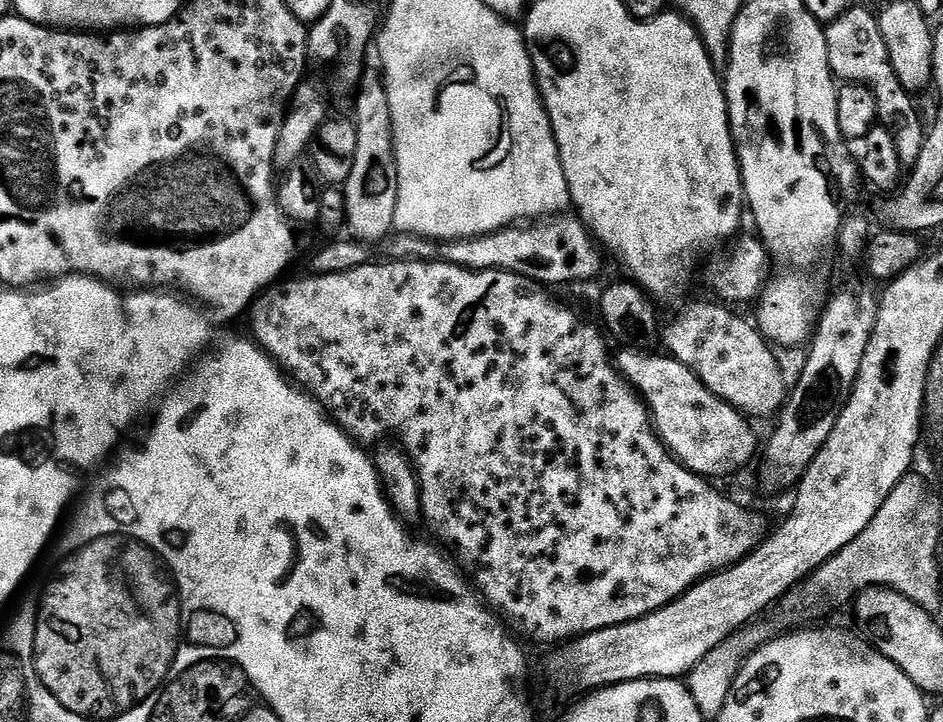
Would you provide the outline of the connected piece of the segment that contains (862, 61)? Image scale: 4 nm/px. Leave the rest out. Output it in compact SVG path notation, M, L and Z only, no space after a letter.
M859 6L849 8L827 25L826 46L832 75L844 82L863 84L876 95L879 123L896 140L901 165L915 166L922 154L926 124L924 128L919 114L916 113L916 104L912 101L915 100L913 93L906 91L902 82L898 82L898 74L894 74L894 66L890 66L890 54L882 38L879 19Z

